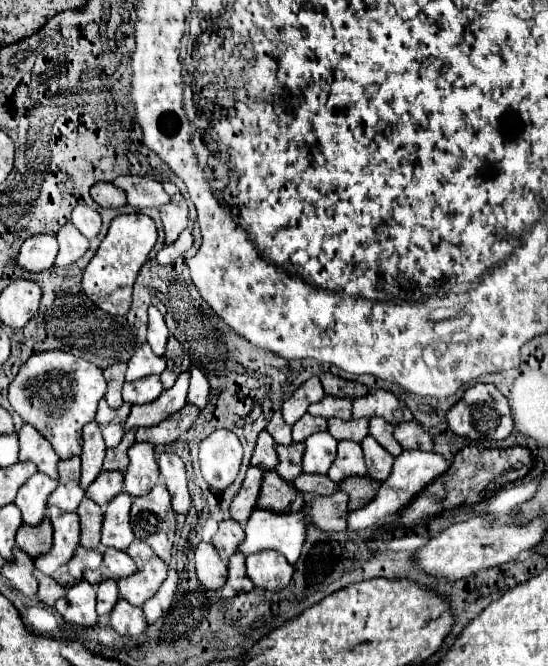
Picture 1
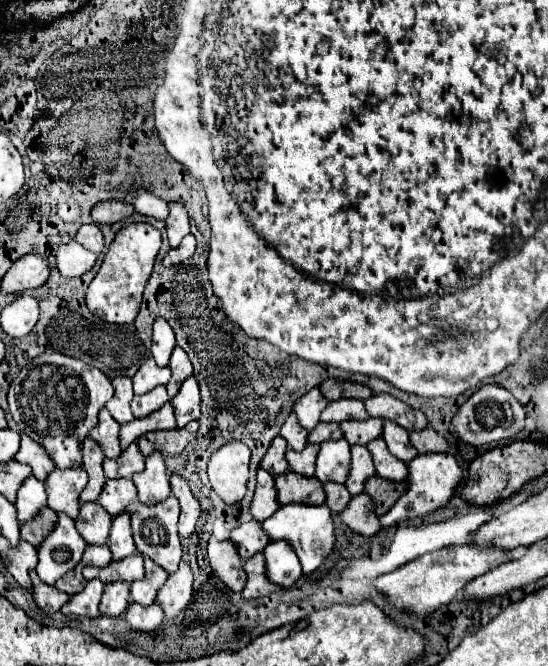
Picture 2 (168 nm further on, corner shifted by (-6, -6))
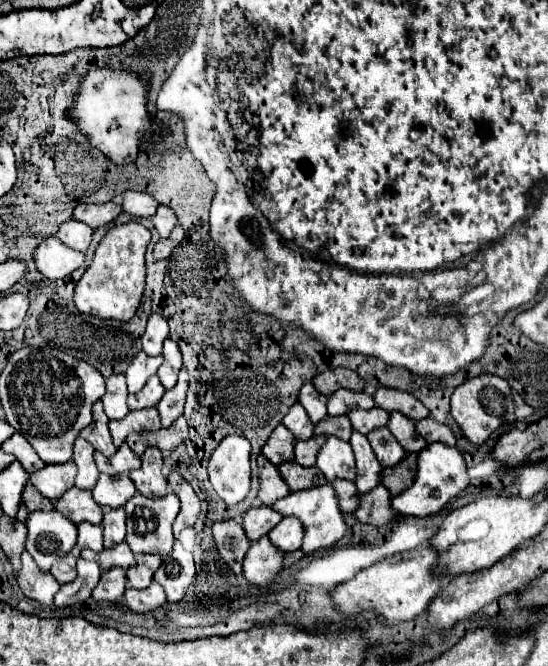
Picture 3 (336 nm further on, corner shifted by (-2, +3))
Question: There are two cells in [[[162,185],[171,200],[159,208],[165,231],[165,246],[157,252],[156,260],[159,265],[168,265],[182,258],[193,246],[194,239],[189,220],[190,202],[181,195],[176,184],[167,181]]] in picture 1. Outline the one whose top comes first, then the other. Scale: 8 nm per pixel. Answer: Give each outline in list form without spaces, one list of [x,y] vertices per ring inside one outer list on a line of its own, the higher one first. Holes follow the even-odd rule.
[[[167,181],[162,183],[163,189],[171,198],[170,202],[159,208],[162,228],[164,228],[165,245],[172,244],[177,240],[185,228],[190,226],[189,206],[190,202],[186,201],[181,195],[176,184]]]
[[[190,226],[183,230],[183,233],[177,237],[172,244],[163,246],[157,252],[156,260],[159,265],[172,264],[173,261],[180,259],[193,246],[193,236]]]

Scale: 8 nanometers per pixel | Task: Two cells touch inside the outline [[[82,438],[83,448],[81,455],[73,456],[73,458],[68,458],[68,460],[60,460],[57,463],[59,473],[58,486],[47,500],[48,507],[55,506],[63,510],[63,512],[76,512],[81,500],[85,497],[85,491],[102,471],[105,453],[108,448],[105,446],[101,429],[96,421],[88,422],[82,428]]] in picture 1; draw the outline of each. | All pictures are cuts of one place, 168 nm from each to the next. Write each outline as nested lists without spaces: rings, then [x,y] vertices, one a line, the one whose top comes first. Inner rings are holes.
[[[96,421],[88,422],[82,428],[82,438],[80,485],[83,491],[87,491],[87,488],[102,471],[105,453],[108,448],[105,446],[101,429]]]
[[[80,455],[60,460],[57,463],[59,478],[58,486],[47,500],[48,507],[55,506],[63,512],[76,512],[85,491],[80,485],[81,462]]]

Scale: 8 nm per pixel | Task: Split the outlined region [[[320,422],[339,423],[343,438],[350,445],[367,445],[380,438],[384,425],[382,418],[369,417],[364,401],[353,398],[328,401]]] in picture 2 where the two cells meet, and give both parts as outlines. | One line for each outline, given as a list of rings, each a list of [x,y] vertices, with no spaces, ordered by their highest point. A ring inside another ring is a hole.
[[[343,398],[335,401],[328,401],[320,417],[320,422],[341,423],[346,420],[363,421],[368,420],[369,414],[365,409],[364,401]]]
[[[369,418],[368,420],[346,420],[339,423],[343,438],[350,445],[367,445],[371,440],[382,436],[384,420],[382,418]]]

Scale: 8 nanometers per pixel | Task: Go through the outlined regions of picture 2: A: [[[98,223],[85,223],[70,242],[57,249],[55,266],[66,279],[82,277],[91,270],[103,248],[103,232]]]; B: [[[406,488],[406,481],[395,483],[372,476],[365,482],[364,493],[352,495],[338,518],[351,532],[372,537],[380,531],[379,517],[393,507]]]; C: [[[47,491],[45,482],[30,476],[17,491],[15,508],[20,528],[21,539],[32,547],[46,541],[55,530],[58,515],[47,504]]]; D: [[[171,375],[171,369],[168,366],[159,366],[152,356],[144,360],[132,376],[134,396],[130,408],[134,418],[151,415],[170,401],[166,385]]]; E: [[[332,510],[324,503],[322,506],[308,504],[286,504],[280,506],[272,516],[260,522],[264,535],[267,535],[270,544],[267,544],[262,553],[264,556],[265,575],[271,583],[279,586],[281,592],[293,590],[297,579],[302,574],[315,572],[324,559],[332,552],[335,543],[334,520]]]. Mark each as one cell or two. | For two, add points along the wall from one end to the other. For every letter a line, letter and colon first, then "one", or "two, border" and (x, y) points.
A: two, border (73, 239), (85, 247), (97, 255)
B: two, border (364, 493), (370, 498), (373, 512), (378, 517)
C: two, border (47, 507), (45, 506), (37, 515), (32, 519), (28, 519), (22, 525)
D: two, border (165, 385), (160, 384), (144, 393), (134, 395)
E: two, border (270, 543), (283, 540), (294, 552), (302, 573)

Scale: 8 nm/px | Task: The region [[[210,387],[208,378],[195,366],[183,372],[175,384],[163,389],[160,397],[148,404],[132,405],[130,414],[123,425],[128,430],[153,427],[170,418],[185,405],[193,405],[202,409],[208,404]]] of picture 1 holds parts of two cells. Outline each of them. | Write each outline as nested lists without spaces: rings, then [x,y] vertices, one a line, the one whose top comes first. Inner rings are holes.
[[[195,366],[188,368],[189,388],[186,405],[197,406],[202,409],[208,404],[210,387],[208,378]]]
[[[188,371],[183,372],[175,384],[169,389],[163,389],[160,397],[148,404],[132,405],[130,414],[123,425],[124,432],[128,430],[153,427],[164,422],[186,405],[189,388]]]

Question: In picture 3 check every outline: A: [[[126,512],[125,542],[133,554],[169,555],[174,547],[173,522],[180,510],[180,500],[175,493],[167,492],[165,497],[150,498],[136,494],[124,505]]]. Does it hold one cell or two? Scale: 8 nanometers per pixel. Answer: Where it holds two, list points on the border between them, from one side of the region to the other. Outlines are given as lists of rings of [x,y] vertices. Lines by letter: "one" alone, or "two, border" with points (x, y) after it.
A: one

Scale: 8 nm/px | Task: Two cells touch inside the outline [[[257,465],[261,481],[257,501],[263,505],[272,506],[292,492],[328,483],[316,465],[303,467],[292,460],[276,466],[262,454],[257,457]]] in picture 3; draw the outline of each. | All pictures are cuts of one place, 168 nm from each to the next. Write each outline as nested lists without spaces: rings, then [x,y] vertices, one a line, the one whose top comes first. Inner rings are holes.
[[[265,455],[257,457],[260,472],[260,488],[258,490],[258,503],[272,506],[277,500],[290,495],[291,490],[283,479],[278,466],[273,465]]]
[[[292,460],[278,465],[278,469],[291,492],[312,489],[328,483],[326,477],[322,476],[321,470],[316,465],[303,467],[303,465],[299,465],[295,460]]]

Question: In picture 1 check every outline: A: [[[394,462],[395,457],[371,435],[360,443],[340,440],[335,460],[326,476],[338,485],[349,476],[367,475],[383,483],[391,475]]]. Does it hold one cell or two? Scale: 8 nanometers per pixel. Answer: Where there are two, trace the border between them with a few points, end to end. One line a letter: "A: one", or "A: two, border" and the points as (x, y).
A: two, border (360, 443), (363, 459), (368, 474)

